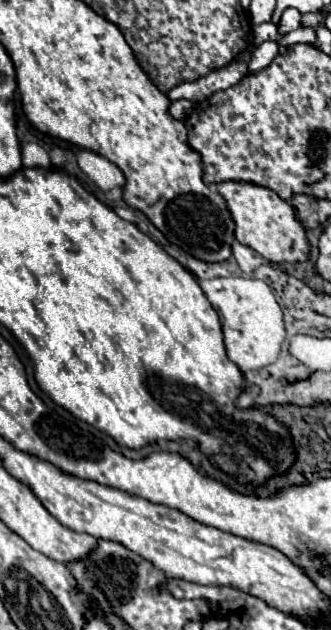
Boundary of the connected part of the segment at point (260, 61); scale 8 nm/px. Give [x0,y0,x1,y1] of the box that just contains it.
[248,41,278,73]

